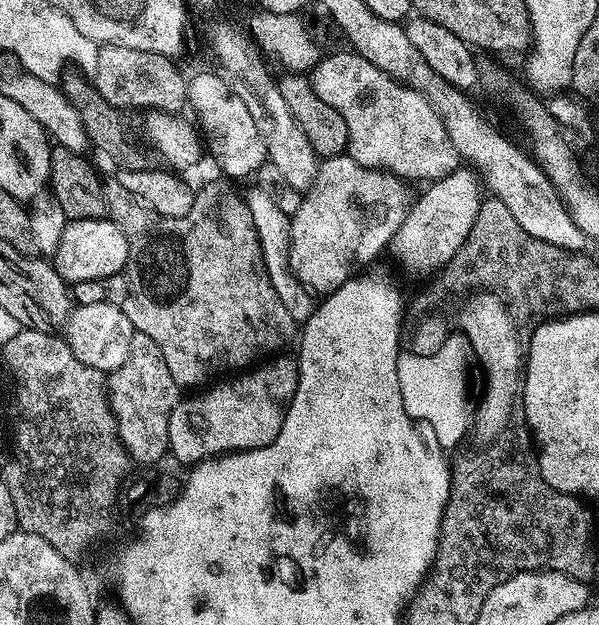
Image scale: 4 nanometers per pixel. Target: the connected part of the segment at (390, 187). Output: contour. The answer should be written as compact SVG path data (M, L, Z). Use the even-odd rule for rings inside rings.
M335 155L321 160L313 187L300 200L298 213L290 219L289 270L313 294L332 294L358 270L372 262L380 250L391 244L402 221L406 221L414 195L408 192L409 184L391 171L359 165L348 155Z

